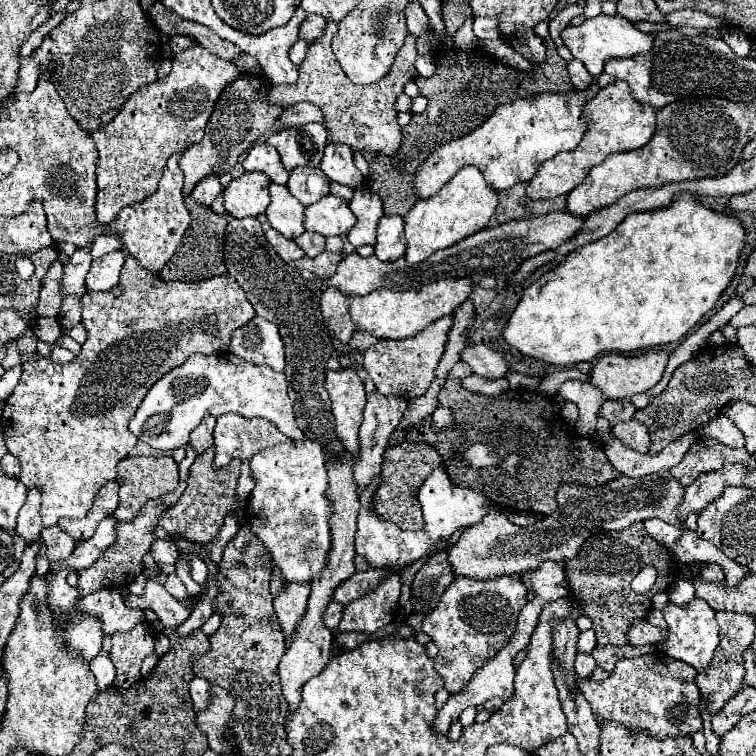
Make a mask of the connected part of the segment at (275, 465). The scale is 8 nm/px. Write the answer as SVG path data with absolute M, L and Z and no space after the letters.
M288 440L256 452L250 460L256 488L248 496L246 516L250 528L264 542L272 564L282 570L286 582L308 582L324 568L330 550L330 502L324 494L328 486L326 456L312 440Z

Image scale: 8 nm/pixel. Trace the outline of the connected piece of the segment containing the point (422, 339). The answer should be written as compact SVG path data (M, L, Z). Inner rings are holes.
M444 316L436 320L432 326L426 326L416 338L406 340L382 340L376 346L370 346L364 352L364 368L370 374L376 390L384 396L398 396L408 400L414 400L422 394L426 394L428 386L432 384L434 368L444 352L448 330L452 326L452 316Z

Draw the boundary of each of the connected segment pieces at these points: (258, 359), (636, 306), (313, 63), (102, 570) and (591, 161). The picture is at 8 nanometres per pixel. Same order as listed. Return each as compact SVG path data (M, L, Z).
M254 316L232 334L230 352L252 364L266 364L277 372L284 371L284 342L278 326L260 316Z
M676 194L672 206L666 206L666 208L660 208L660 210L650 210L650 212L628 214L616 226L614 232L610 232L608 236L604 236L596 242L590 242L584 248L578 248L572 254L568 254L568 258L558 268L546 272L538 282L534 282L522 294L522 298L520 298L514 314L510 316L510 322L508 322L502 336L508 344L518 348L522 354L532 356L532 358L540 358L540 360L554 364L554 366L560 366L560 368L566 368L566 366L572 366L572 364L578 364L578 362L594 360L602 352L634 352L634 350L648 350L648 348L658 348L658 346L678 342L682 336L686 336L690 330L694 330L694 326L700 322L700 318L706 312L710 312L716 306L718 298L724 294L724 290L728 288L728 284L732 282L732 278L736 274L744 244L746 244L746 230L736 216L722 214L722 212L706 208L698 200L698 196L694 196L694 194Z
M326 20L324 34L308 46L308 54L306 54L302 66L298 68L298 74L300 74L298 80L290 86L272 86L268 92L268 100L282 108L288 108L296 102L316 104L326 116L324 126L328 128L328 140L348 144L354 150L382 152L386 156L394 156L396 150L400 148L400 140L402 140L400 126L396 122L398 112L394 108L394 102L400 96L404 84L418 76L416 68L414 68L416 36L410 34L404 40L404 46L398 50L390 72L380 82L362 86L362 84L354 84L348 80L348 76L344 74L344 70L340 68L338 60L332 54L330 42L332 42L332 38L334 38L332 34L336 34L336 30L338 30L338 22Z
M150 500L140 510L136 520L132 520L132 522L118 522L116 520L116 532L118 532L116 544L110 546L88 570L78 572L78 598L84 598L84 596L88 596L96 590L102 590L102 588L122 588L124 584L134 582L134 578L138 574L142 574L142 570L144 570L142 556L150 550L152 542L156 540L152 530L158 524L156 520L164 510L166 510L166 506L162 506L158 500Z
M616 80L610 86L602 88L586 104L586 114L588 114L586 118L590 118L592 124L588 126L578 148L574 152L560 152L552 160L544 162L538 168L536 176L528 182L526 192L532 200L548 200L560 194L568 194L570 190L574 190L574 186L584 182L592 166L600 164L612 152L628 152L646 146L656 130L656 110L652 110L652 106L644 106L636 102L630 94L628 82L624 80Z

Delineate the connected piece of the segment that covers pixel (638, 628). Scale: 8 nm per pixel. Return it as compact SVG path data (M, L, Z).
M634 620L628 634L626 634L628 642L632 646L642 646L642 644L658 644L666 638L666 632L652 626L648 620Z

